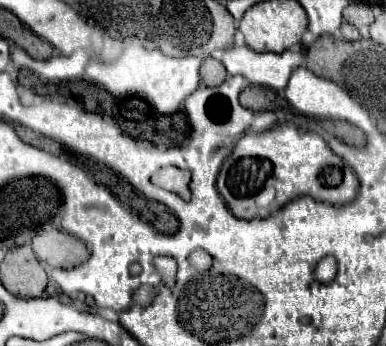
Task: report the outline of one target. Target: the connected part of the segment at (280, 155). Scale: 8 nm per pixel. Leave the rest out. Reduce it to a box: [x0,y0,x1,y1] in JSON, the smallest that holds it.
[217,121,359,219]

